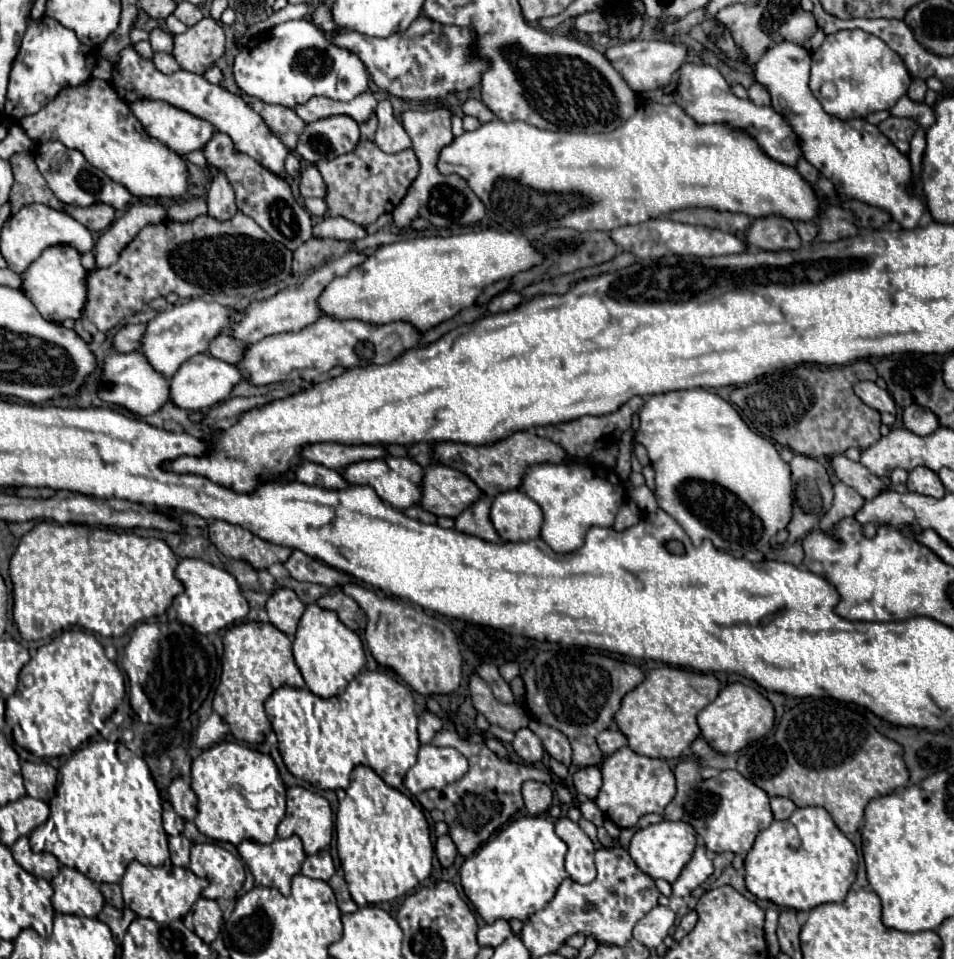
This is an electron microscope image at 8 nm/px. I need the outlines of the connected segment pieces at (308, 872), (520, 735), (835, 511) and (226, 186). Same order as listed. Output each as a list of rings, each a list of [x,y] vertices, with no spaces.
[[[322,850],[318,854],[306,856],[302,864],[302,874],[308,878],[318,878],[318,880],[330,880],[334,874],[334,862],[330,852]]]
[[[520,728],[516,732],[516,738],[512,742],[516,754],[524,760],[524,762],[530,762],[530,764],[536,764],[542,760],[544,756],[544,748],[542,748],[542,742],[540,738],[530,730],[530,728]]]
[[[836,482],[834,484],[834,506],[830,508],[830,512],[826,512],[826,516],[822,518],[820,522],[820,528],[830,534],[832,526],[840,520],[840,518],[846,518],[846,516],[854,516],[858,512],[858,508],[862,506],[864,498],[854,490],[850,488],[848,484],[842,484],[842,482]]]
[[[218,170],[212,178],[210,190],[206,194],[206,202],[208,202],[208,214],[212,218],[218,220],[228,220],[236,214],[236,202],[234,202],[234,188],[228,182],[226,174],[222,170]]]

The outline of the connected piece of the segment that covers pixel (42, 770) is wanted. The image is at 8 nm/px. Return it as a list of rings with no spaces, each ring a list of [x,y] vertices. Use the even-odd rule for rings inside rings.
[[[24,762],[22,764],[22,776],[24,776],[24,786],[26,786],[28,796],[40,798],[44,802],[48,802],[54,796],[58,772],[50,764]]]

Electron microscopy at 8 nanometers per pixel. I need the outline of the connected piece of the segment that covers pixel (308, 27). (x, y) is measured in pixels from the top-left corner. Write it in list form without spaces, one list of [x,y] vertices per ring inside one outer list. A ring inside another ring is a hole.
[[[290,20],[252,36],[234,60],[234,80],[242,92],[288,108],[308,102],[312,96],[348,102],[368,88],[364,62],[354,52],[330,42],[306,20]]]

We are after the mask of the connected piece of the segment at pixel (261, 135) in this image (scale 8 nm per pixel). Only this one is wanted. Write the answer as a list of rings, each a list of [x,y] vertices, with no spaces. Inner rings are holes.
[[[126,46],[120,50],[120,60],[112,66],[110,84],[114,86],[118,98],[122,98],[126,104],[132,104],[136,100],[146,100],[146,98],[162,100],[162,102],[172,104],[174,108],[180,108],[180,110],[196,116],[196,118],[208,120],[218,132],[228,134],[240,152],[252,156],[256,162],[260,162],[274,174],[284,174],[284,158],[290,150],[286,150],[286,146],[282,146],[282,142],[278,142],[278,138],[274,138],[274,134],[270,134],[270,130],[262,122],[262,118],[254,110],[250,110],[242,102],[240,96],[228,92],[222,86],[210,84],[204,76],[192,74],[186,70],[178,70],[178,72],[166,76],[162,72],[156,72],[152,60],[138,54],[134,50],[134,46]]]

